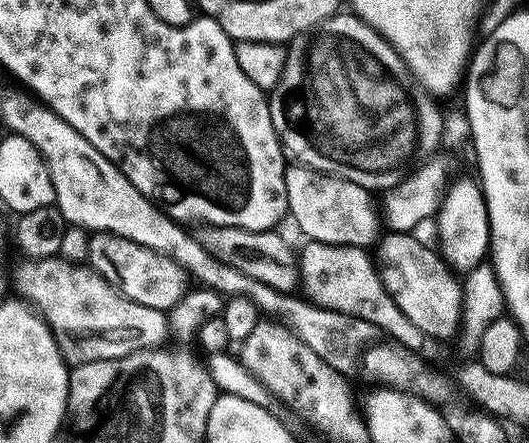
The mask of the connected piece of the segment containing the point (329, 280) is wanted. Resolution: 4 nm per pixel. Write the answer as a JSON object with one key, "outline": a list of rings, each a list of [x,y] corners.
{"outline":[[[309,240],[301,246],[300,279],[308,285],[309,298],[320,304],[323,309],[334,309],[344,315],[366,320],[375,330],[387,333],[403,350],[418,349],[424,342],[424,335],[414,326],[412,319],[400,311],[392,295],[382,282],[381,272],[375,258],[370,257],[365,248],[357,245],[329,245],[323,241]]]}

